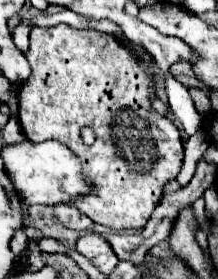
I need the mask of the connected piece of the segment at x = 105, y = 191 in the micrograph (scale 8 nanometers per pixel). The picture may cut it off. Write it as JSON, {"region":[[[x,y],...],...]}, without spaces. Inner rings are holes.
{"region":[[[65,23],[55,27],[33,27],[27,59],[31,65],[31,75],[17,87],[19,121],[25,137],[29,141],[55,139],[67,145],[81,159],[83,179],[87,179],[91,185],[87,195],[71,199],[67,205],[77,207],[95,223],[115,231],[143,229],[163,197],[163,187],[177,177],[183,163],[183,145],[177,127],[149,105],[153,79],[147,75],[147,69],[143,69],[137,59],[113,39],[113,35],[95,29],[79,31]],[[83,127],[93,129],[97,137],[89,147],[81,139]]]}

